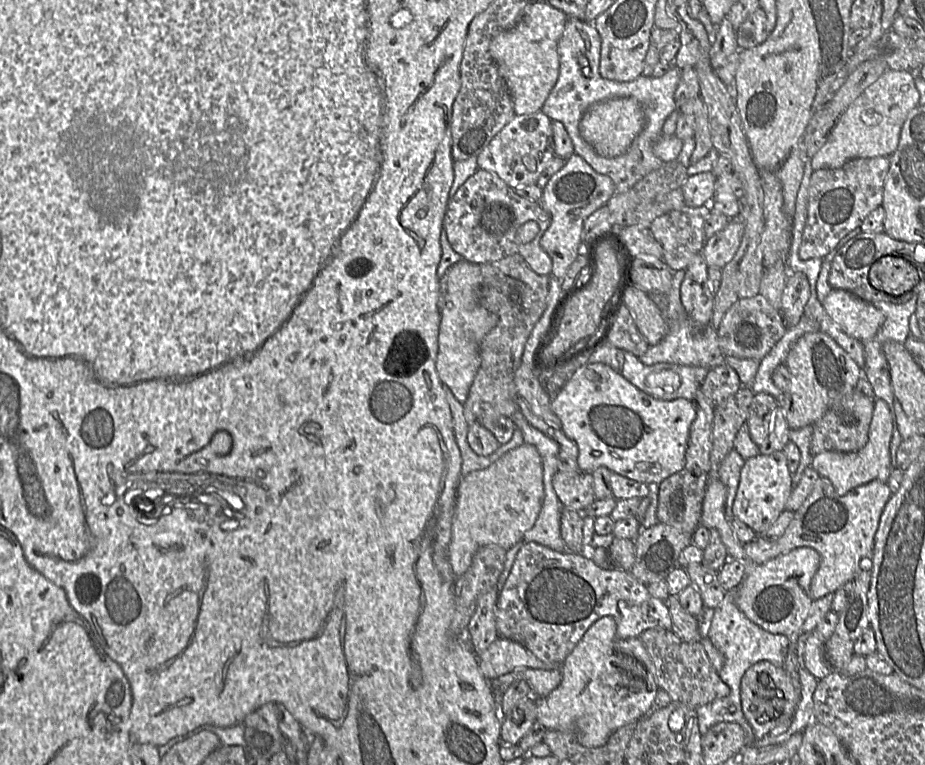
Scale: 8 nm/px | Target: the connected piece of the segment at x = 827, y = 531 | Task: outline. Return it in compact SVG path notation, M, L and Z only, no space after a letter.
M820 476L811 493L800 508L794 512L793 519L784 534L776 540L758 537L752 542L744 544L746 556L754 564L762 564L795 548L811 547L820 554L821 558L820 566L810 583L811 599L818 600L829 593L835 593L845 583L853 581L865 568L867 561L871 559L881 514L892 495L887 483L872 480L840 496L835 492L832 482L828 478Z

